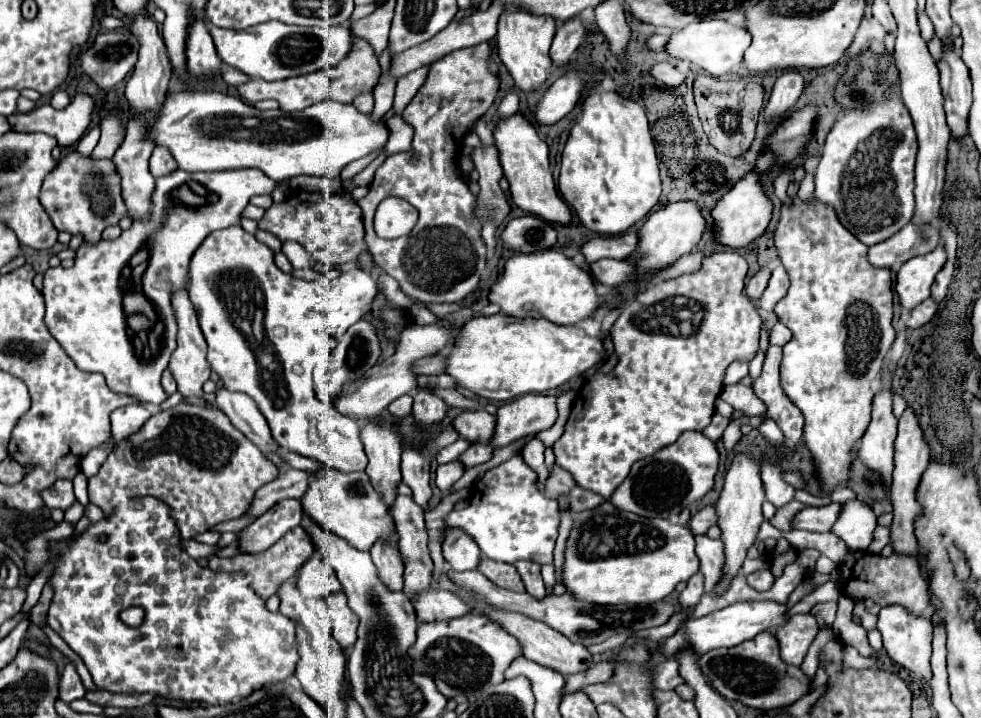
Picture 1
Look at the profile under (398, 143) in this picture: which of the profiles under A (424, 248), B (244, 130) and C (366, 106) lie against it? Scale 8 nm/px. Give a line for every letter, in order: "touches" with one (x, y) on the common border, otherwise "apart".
A: touches (411, 138)
B: touches (388, 134)
C: apart

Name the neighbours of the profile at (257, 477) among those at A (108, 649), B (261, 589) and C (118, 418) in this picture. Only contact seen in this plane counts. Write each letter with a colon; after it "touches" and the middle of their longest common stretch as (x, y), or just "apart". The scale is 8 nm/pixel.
A: touches (156, 498)
B: apart
C: touches (136, 431)

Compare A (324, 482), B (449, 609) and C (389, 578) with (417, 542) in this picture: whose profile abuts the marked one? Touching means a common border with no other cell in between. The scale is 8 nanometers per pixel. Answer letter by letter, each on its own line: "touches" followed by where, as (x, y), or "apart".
A: touches (395, 529)
B: touches (418, 591)
C: touches (404, 568)

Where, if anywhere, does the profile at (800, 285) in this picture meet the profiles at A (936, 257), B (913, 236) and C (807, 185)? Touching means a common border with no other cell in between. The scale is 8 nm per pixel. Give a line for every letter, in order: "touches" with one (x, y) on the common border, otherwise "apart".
A: touches (893, 284)
B: touches (874, 265)
C: touches (803, 200)

